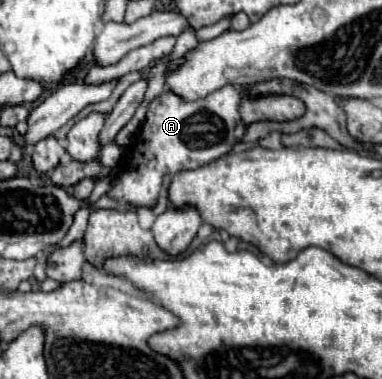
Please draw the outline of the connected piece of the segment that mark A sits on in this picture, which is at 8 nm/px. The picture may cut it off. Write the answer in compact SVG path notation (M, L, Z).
M227 84L213 94L199 100L183 100L171 90L157 96L147 110L147 118L141 126L141 134L135 140L133 152L127 152L125 162L119 166L121 182L117 182L109 196L115 200L127 200L133 206L153 206L159 190L161 178L165 174L177 174L183 170L197 168L197 164L209 164L233 150L233 146L243 138L247 126L241 120L241 90Z

